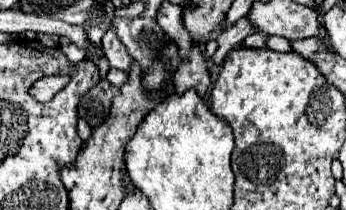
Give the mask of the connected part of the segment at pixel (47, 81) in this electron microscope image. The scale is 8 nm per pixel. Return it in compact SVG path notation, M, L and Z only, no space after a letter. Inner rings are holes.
M46 76L46 78L38 80L38 82L32 86L30 94L32 94L38 102L48 102L48 100L52 100L52 96L54 96L56 92L60 92L68 82L70 82L70 76Z

